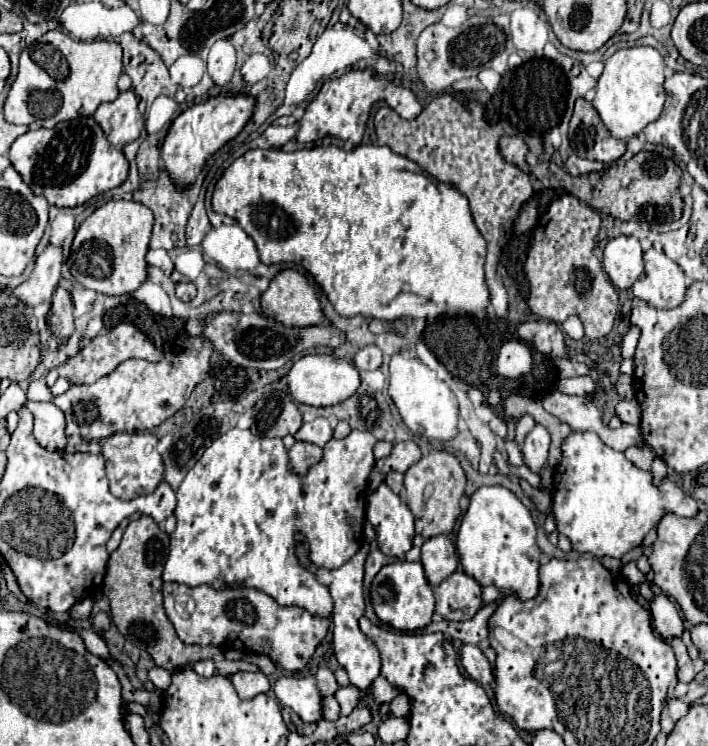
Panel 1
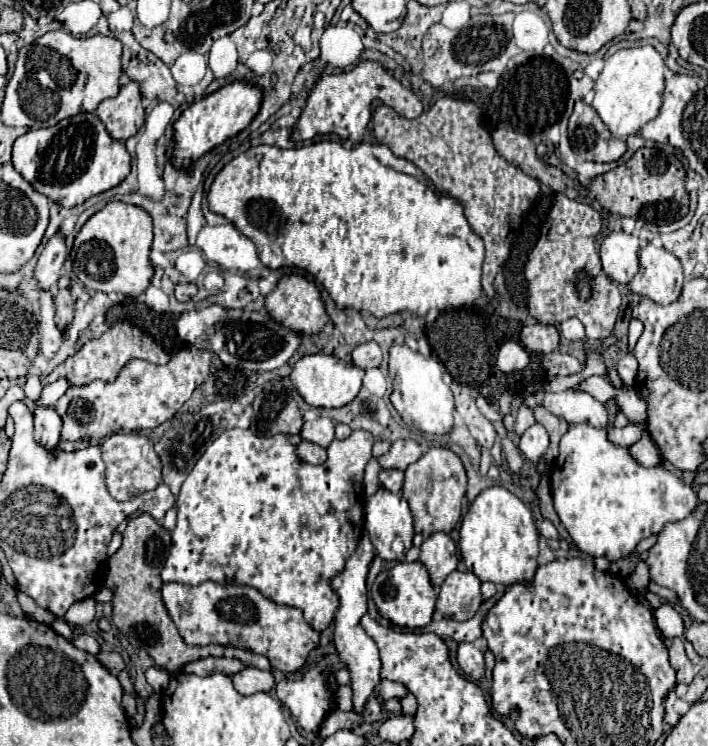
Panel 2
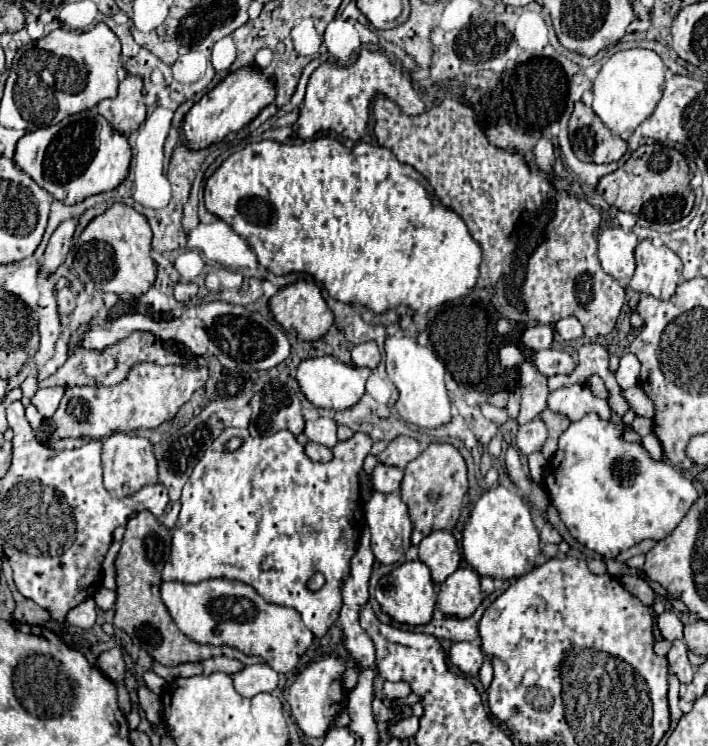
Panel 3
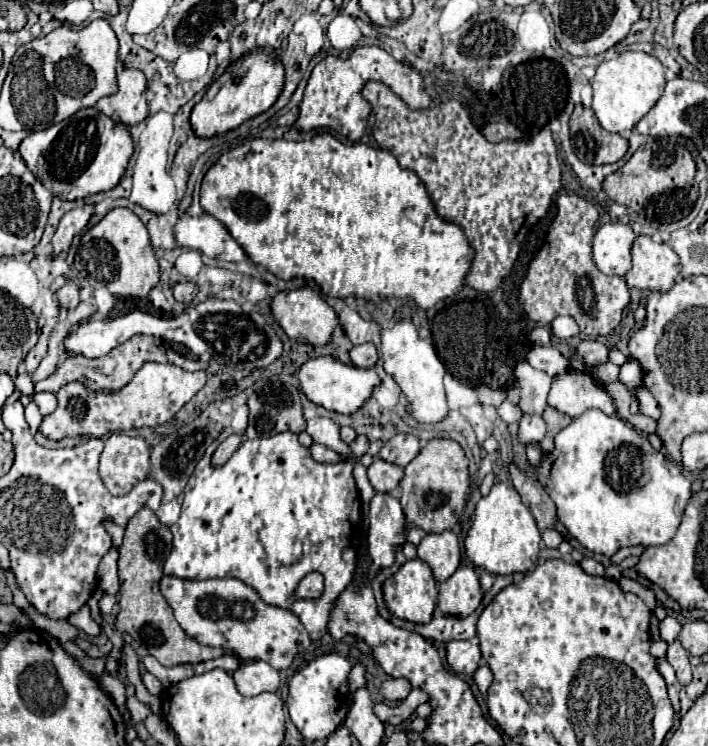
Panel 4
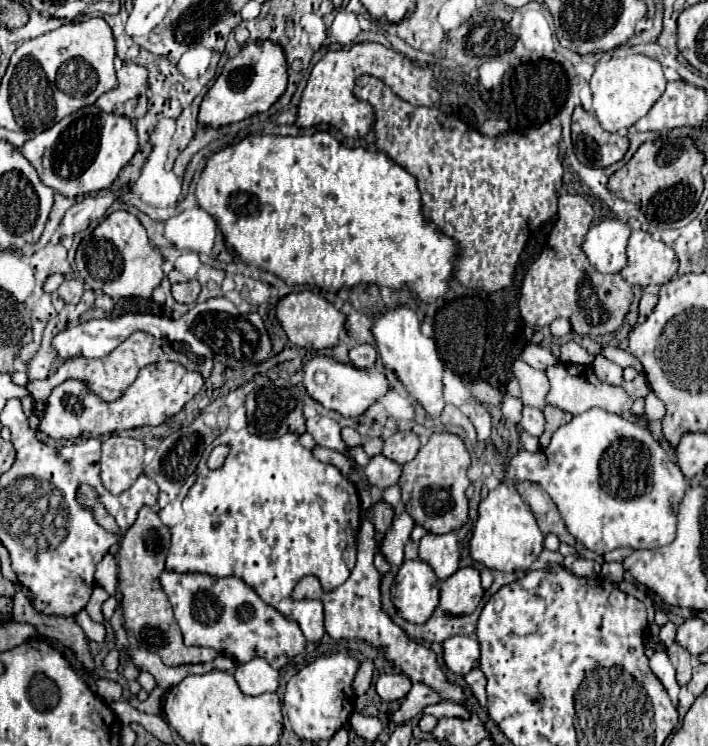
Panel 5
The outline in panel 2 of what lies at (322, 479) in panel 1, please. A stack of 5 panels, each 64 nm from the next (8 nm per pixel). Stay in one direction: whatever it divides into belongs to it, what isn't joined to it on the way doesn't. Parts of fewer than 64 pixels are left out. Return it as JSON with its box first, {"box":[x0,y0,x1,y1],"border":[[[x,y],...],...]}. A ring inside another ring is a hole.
{"box":[162,428,374,632],"border":[[[232,428],[226,430],[222,436],[218,436],[204,452],[204,456],[196,462],[194,470],[188,474],[186,482],[182,484],[180,496],[176,500],[178,504],[178,524],[172,530],[172,548],[168,554],[168,560],[162,568],[162,580],[164,582],[180,582],[180,584],[190,584],[190,586],[198,586],[206,580],[214,580],[214,582],[228,582],[228,584],[246,584],[256,588],[260,594],[264,594],[266,598],[270,598],[276,604],[286,604],[286,606],[294,606],[300,608],[304,612],[306,622],[316,630],[316,632],[324,632],[328,628],[328,624],[334,620],[336,616],[336,608],[340,606],[340,598],[332,592],[332,576],[340,574],[344,570],[346,560],[352,556],[352,552],[356,550],[356,544],[360,540],[360,530],[354,528],[354,512],[363,512],[364,492],[362,492],[362,474],[367,462],[372,456],[372,444],[374,438],[370,432],[366,430],[354,430],[346,440],[334,440],[328,446],[328,460],[324,464],[308,464],[302,462],[298,458],[298,454],[294,452],[294,446],[290,444],[286,434],[276,434],[270,438],[258,438],[254,436],[250,430],[242,430],[242,428]]]}

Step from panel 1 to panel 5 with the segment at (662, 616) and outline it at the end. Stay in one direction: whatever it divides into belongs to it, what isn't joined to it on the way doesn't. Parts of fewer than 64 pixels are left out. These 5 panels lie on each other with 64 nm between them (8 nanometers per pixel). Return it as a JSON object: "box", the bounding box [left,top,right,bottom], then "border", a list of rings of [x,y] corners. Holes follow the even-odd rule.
{"box":[660,622,676,648],"border":[[[668,622],[666,626],[660,628],[660,642],[668,648],[674,644],[674,636],[676,636],[676,626],[672,622]]]}

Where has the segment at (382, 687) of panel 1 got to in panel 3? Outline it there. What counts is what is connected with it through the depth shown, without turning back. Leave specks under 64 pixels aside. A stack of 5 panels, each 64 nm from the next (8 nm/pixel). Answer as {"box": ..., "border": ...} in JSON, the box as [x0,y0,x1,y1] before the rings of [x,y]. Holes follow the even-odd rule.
{"box":[384,682,410,700],"border":[[[384,682],[384,696],[388,700],[406,698],[410,694],[410,686],[406,682]]]}

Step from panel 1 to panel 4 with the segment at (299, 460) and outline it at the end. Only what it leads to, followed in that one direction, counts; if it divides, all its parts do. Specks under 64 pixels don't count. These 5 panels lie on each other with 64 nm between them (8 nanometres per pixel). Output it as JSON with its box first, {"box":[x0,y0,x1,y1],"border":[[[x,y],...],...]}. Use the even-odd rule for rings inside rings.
{"box":[310,444,342,462],"border":[[[312,444],[310,446],[310,454],[312,454],[312,458],[316,462],[340,462],[342,460],[336,452],[332,452],[330,448],[326,448],[322,444]]]}

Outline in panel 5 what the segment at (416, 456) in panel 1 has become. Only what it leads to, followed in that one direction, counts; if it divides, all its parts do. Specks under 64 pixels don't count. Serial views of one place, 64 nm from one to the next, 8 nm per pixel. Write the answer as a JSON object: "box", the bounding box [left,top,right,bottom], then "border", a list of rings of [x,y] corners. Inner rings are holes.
{"box":[382,432,420,464],"border":[[[396,432],[388,440],[384,440],[384,450],[382,454],[398,464],[410,462],[420,448],[420,440],[414,432]]]}

